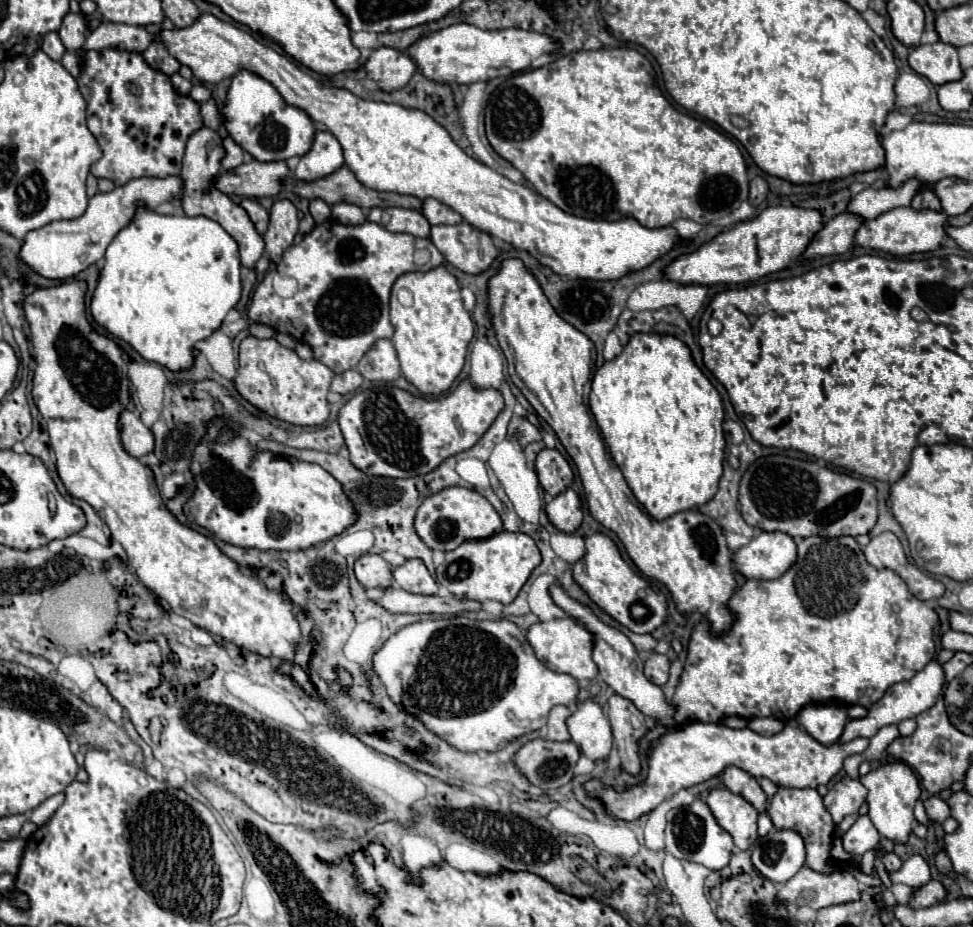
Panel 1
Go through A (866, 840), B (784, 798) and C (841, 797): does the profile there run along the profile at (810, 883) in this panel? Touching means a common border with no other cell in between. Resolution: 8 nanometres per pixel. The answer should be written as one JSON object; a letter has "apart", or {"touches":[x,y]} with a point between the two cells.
{"A":"apart","B":{"touches":[819,871]},"C":"apart"}

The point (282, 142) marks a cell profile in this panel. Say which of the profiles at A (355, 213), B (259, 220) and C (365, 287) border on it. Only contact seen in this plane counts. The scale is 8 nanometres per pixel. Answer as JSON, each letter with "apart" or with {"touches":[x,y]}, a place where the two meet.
{"A":"apart","B":"apart","C":"apart"}

